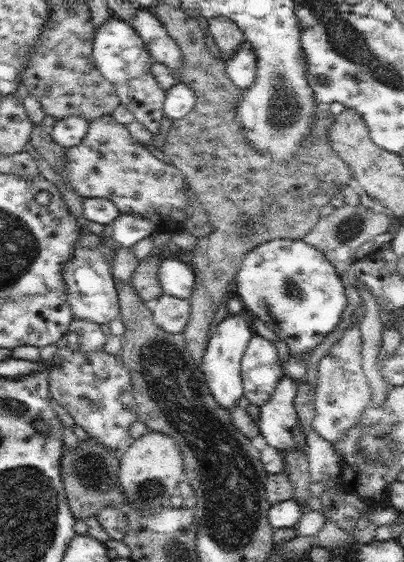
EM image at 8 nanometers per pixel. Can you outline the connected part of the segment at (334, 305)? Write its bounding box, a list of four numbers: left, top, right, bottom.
[234,239,347,360]

